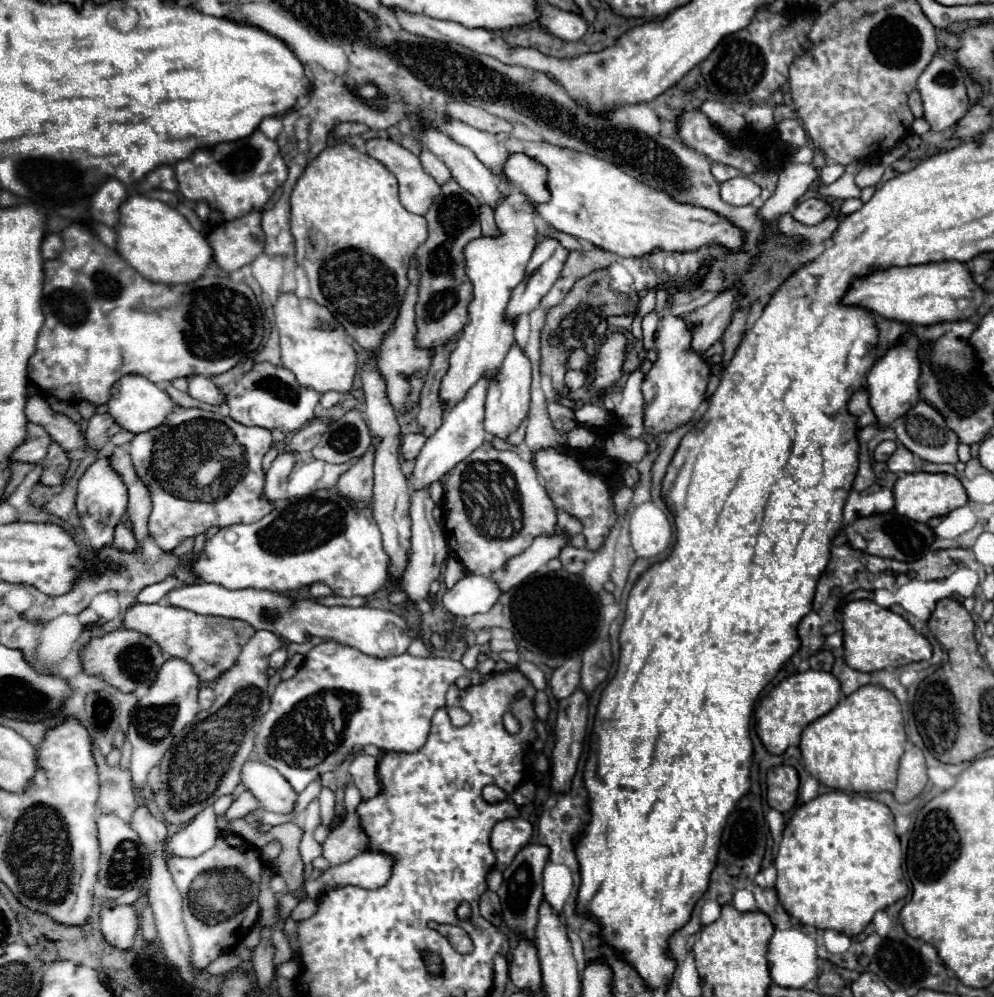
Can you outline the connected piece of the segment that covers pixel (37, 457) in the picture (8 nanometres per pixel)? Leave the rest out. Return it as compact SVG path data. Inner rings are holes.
M28 424L26 426L26 434L28 438L12 452L10 460L12 462L28 462L28 464L38 464L44 460L48 446L50 446L50 436L48 432L38 426L38 424Z

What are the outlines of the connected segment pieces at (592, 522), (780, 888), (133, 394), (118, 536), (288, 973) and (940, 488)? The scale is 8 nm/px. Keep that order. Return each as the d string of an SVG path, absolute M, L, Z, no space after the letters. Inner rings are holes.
M554 448L536 452L534 462L536 462L536 470L540 474L540 480L542 480L544 488L548 490L552 502L582 522L582 526L584 526L582 534L586 536L590 550L600 548L604 544L604 540L608 538L612 526L616 524L616 512L614 512L614 504L612 504L612 494L610 494L610 482L598 472L584 470L582 464L574 456L558 452Z
M834 790L802 804L786 824L784 838L774 858L774 866L778 870L776 892L784 910L802 924L822 930L832 928L850 938L864 932L878 910L886 910L908 894L902 860L890 860L890 832L894 832L890 808L860 794Z
M138 374L122 376L114 384L112 396L110 396L106 406L108 406L108 414L114 418L114 422L120 424L124 430L134 432L134 434L160 426L166 420L166 416L174 410L172 398L164 390L160 390L156 384L152 384L150 380L146 380L144 376L138 376Z
M118 524L116 526L116 532L114 532L114 548L132 552L132 550L136 550L136 546L138 546L138 542L136 542L132 530L126 528L124 524Z
M290 960L290 962L284 962L278 966L278 974L284 978L290 978L290 980L294 980L298 976L298 972L300 972L300 966L296 960Z
M910 472L896 480L894 484L894 512L906 516L914 522L928 522L934 516L946 516L948 512L964 506L968 502L966 490L956 476L950 474L928 474L928 472Z

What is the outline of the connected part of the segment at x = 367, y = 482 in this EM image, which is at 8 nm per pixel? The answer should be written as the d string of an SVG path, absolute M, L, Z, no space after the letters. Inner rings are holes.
M372 436L370 448L364 452L364 456L346 472L340 476L336 488L342 496L346 496L354 506L366 506L372 502L372 486L374 486L374 450L378 446L378 438Z

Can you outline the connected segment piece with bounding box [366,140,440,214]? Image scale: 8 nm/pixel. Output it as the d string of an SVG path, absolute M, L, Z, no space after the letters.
M368 140L366 142L366 154L380 160L396 178L398 178L399 198L404 204L404 208L412 214L426 214L434 202L434 196L438 196L440 186L436 184L436 180L426 174L420 166L418 156L414 156L410 150L402 148L400 144L392 142L392 140Z

